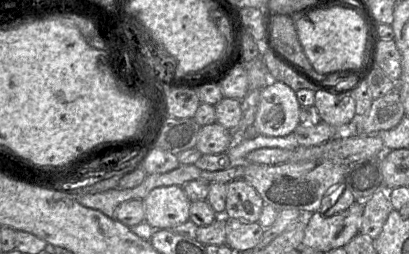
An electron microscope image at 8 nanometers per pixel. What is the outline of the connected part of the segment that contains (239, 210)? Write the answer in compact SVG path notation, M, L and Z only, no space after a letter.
M238 178L226 183L226 204L224 209L224 215L218 216L224 217L226 219L236 218L247 222L258 222L263 205L264 202L258 192L255 190L255 188L251 186L251 184L249 184L246 180Z

